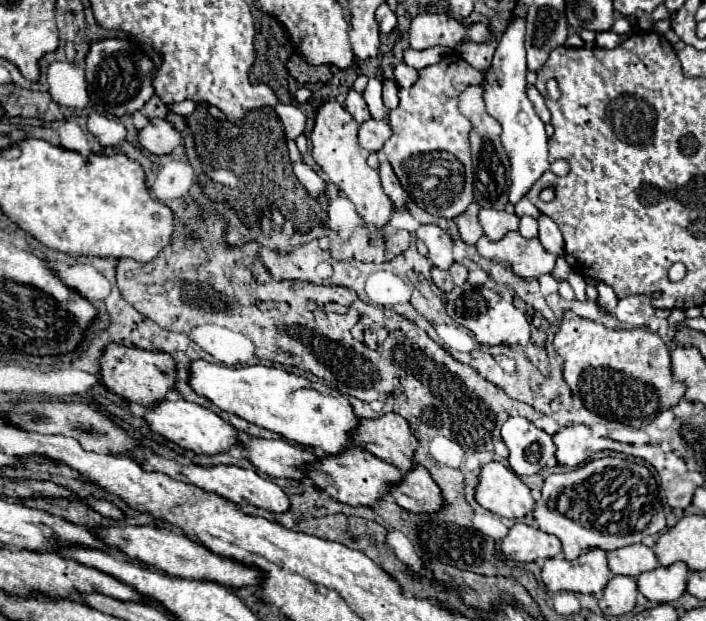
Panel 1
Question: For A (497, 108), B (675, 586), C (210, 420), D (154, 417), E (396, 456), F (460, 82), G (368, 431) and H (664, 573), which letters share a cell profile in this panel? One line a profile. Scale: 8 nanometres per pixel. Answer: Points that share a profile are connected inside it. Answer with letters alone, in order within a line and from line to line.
A
B H
C D
E G
F

